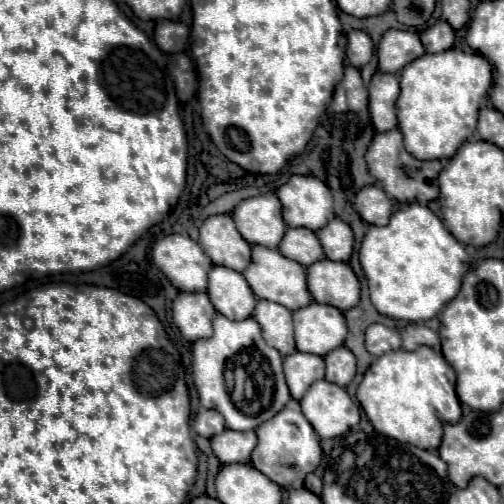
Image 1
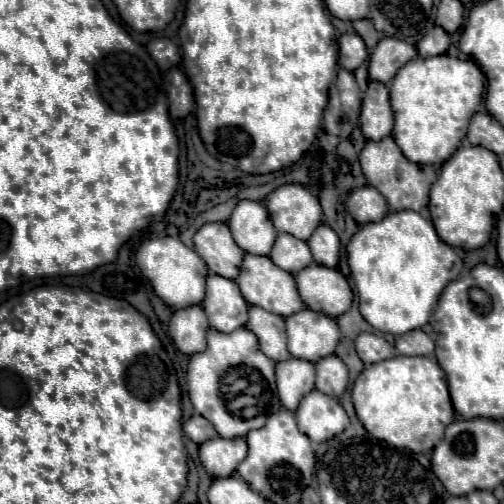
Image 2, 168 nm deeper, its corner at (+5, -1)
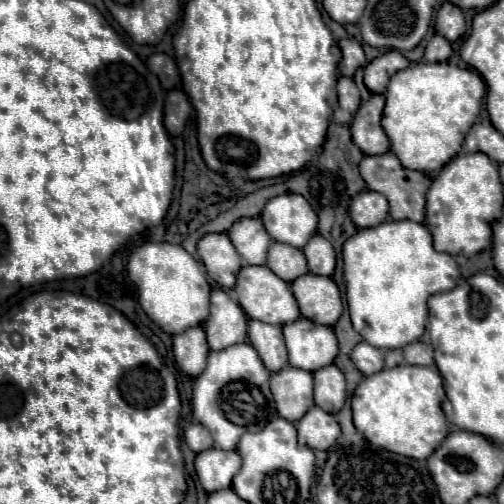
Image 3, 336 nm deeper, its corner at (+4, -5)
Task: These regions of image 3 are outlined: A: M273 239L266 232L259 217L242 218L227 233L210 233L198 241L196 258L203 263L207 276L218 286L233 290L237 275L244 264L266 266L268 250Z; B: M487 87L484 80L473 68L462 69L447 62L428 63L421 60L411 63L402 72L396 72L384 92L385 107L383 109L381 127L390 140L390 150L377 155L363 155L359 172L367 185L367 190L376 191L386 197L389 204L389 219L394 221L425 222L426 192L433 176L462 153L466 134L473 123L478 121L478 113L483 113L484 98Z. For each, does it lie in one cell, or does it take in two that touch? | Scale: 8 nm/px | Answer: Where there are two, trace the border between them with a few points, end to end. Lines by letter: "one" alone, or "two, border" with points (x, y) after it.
A: two, border (227, 233), (231, 244), (244, 263)
B: two, border (390, 149), (404, 168), (421, 170), (433, 175)

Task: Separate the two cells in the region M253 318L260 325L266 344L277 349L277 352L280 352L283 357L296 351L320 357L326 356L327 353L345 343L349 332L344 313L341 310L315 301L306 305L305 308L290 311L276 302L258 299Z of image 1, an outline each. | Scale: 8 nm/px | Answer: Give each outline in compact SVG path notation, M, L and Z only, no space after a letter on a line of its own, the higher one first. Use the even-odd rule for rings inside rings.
M258 299L253 318L260 325L266 344L277 349L283 357L297 351L293 316L288 308L276 302Z
M313 301L291 314L297 352L323 357L345 343L349 331L338 308Z

